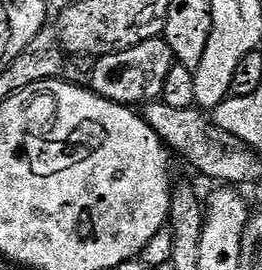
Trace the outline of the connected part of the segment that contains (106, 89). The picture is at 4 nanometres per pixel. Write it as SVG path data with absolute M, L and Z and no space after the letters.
M163 37L142 41L125 51L99 56L93 62L96 64L92 67L90 87L106 101L136 109L145 103L155 103L159 100L162 85L166 85L166 73L170 73L173 62L172 50Z

